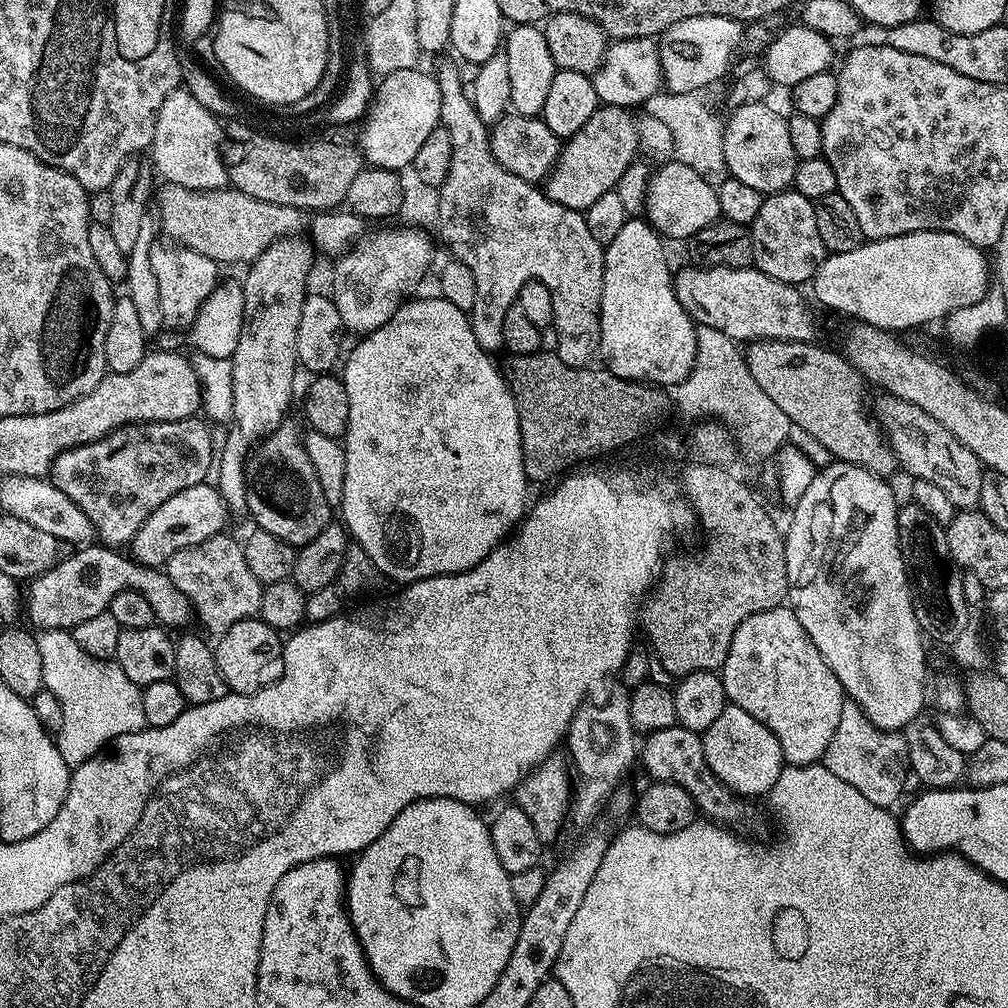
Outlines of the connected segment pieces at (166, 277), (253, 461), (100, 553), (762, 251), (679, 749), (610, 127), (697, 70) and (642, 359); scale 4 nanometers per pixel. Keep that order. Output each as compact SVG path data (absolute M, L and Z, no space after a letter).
M171 242L153 243L149 247L150 267L158 282L158 299L162 301L164 328L168 330L188 330L199 312L199 308L210 298L215 290L218 277L218 265L210 258L198 254L198 250L183 248L181 244Z
M285 422L264 437L248 454L246 462L247 515L252 516L255 527L282 538L293 546L309 544L333 519L334 508L326 494L322 494L322 482L314 472L314 462L306 454L301 429Z
M100 542L77 547L73 552L76 552L73 556L72 553L65 555L58 566L46 570L27 585L27 623L33 629L74 629L86 622L86 618L94 618L94 614L106 612L114 594L122 594L122 590L134 590L142 594L142 598L146 598L146 602L150 602L150 607L154 609L157 621L169 629L180 628L188 619L193 619L192 603L186 598L186 594L182 594L182 590L178 590L178 586L174 586L174 582L170 582L167 571L147 568L125 553L124 557L120 553L123 551Z
M785 190L765 195L762 210L758 210L758 218L754 218L750 231L755 267L783 284L807 285L824 261L826 249L822 234L818 234L816 205L801 192Z
M679 726L649 732L639 745L638 760L641 765L644 763L644 768L652 775L653 781L665 780L682 786L682 790L686 790L686 794L690 794L696 803L697 813L701 817L729 830L752 828L759 822L760 812L752 805L755 803L751 799L737 796L716 777L714 770L710 770L701 733Z
M605 104L561 147L560 158L552 167L542 191L558 206L586 213L603 195L611 193L615 184L628 172L628 167L641 155L637 117L627 108Z
M699 15L676 22L660 37L658 45L663 83L669 93L697 93L702 87L718 81L728 70L732 58L739 50L744 38L743 23L722 15Z
M625 219L624 225L604 249L604 289L600 307L600 350L608 371L618 378L638 380L653 386L680 384L695 362L696 327L688 311L678 302L673 269L668 269L665 241L647 219Z

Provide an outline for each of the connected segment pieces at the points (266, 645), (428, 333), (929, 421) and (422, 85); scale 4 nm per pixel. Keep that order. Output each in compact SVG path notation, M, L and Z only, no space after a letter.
M253 618L234 622L230 630L219 633L217 640L220 641L215 641L214 659L229 693L249 696L270 686L284 673L284 640L281 633L264 620Z
M433 294L425 300L416 300L417 298L409 299L407 302L400 305L400 308L392 315L390 322L386 322L378 330L367 333L352 348L352 353L343 361L344 372L342 371L342 379L346 386L346 398L350 398L350 422L346 434L342 438L344 445L344 453L346 454L346 486L342 486L342 502L338 506L338 512L342 517L342 523L348 530L348 535L354 541L355 547L366 550L366 554L370 558L370 562L374 562L377 573L381 577L389 576L392 580L397 580L397 585L407 586L413 584L415 580L425 580L431 576L452 576L455 572L465 572L474 566L478 566L478 562L484 559L493 552L493 550L503 544L506 537L519 525L520 521L526 515L526 505L528 500L528 488L530 489L530 481L526 470L524 469L524 451L522 450L522 438L520 437L520 427L518 426L518 410L516 409L516 400L512 397L512 390L508 386L507 379L496 369L496 364L491 355L482 350L482 346L478 346L478 342L474 338L474 330L469 313L458 310L458 306L454 306L454 302L446 302L439 295Z
M880 394L877 397L876 404L874 400L874 416L882 425L884 439L892 447L897 465L901 469L905 468L910 474L909 477L934 482L934 486L938 486L946 493L946 498L950 498L950 502L957 510L975 509L980 503L979 495L986 471L978 457L970 450L966 450L966 446L962 446L962 442L958 442L958 438L954 438L954 434L950 434L950 430L946 430L946 426L942 426L942 422L934 422L934 418L930 418L930 414L926 414L926 410L913 406L910 402L902 402L902 398L897 396Z
M419 67L410 70L394 70L394 74L383 77L375 89L371 107L362 120L364 133L358 139L358 147L363 153L363 159L374 168L391 168L393 170L407 169L421 149L426 138L434 134L434 130L441 127L440 111L442 110L442 98L438 90L438 82L431 71L420 72Z

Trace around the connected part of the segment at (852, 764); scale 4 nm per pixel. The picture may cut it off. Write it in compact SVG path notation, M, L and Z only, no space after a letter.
M845 699L838 729L826 748L822 763L842 782L861 791L870 802L889 809L899 800L910 772L907 737L897 732L882 731L866 718L856 702Z

